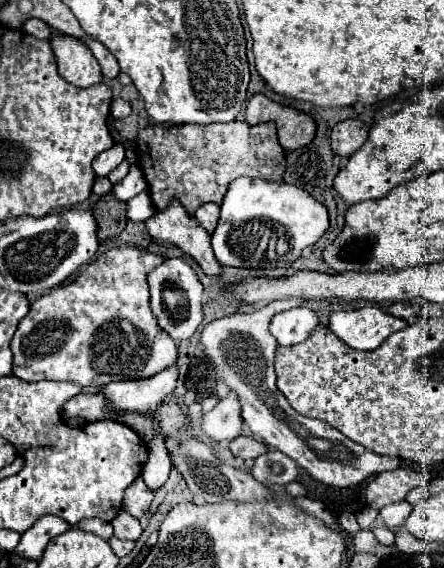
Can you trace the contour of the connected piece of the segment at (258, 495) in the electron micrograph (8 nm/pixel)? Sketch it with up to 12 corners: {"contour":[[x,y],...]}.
{"contour":[[175,400],[121,416],[147,444],[163,434],[171,464],[205,502],[269,496],[223,464]]}

